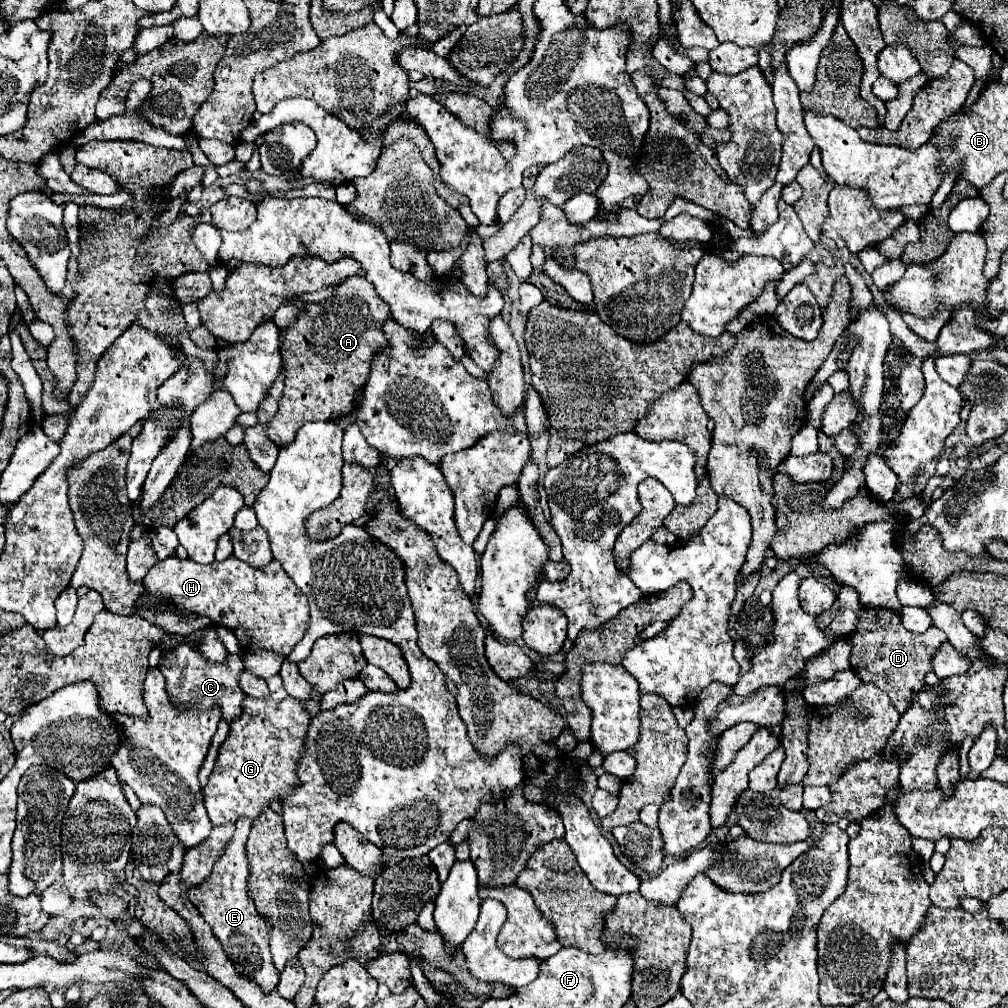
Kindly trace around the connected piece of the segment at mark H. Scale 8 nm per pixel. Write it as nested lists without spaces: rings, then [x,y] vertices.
[[[169,556],[159,560],[145,576],[143,604],[167,602],[177,608],[179,616],[209,616],[215,624],[229,628],[245,654],[259,650],[271,650],[287,656],[293,646],[305,636],[309,626],[309,604],[303,592],[293,584],[283,566],[273,560],[265,568],[253,568],[251,564],[229,556],[223,562],[197,564],[193,560],[181,560]]]

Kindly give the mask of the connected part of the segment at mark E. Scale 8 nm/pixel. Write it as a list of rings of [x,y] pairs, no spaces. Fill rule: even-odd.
[[[247,834],[233,836],[231,846],[227,846],[223,856],[215,862],[211,876],[203,880],[203,884],[191,888],[189,898],[203,914],[205,922],[211,926],[215,938],[221,942],[227,958],[235,964],[235,968],[243,976],[255,980],[263,992],[273,992],[279,982],[279,974],[271,960],[271,950],[269,950],[271,922],[257,912],[247,892],[249,862],[245,858],[245,842],[247,842]]]

